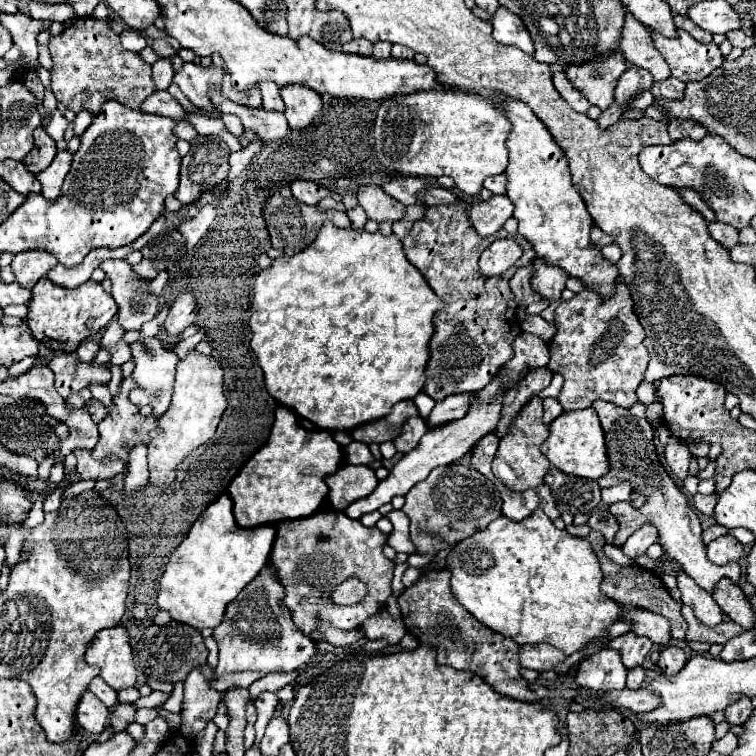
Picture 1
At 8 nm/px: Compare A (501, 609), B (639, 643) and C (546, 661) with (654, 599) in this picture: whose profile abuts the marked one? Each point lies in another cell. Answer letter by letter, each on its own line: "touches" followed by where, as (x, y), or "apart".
A: touches (602, 574)
B: apart
C: apart

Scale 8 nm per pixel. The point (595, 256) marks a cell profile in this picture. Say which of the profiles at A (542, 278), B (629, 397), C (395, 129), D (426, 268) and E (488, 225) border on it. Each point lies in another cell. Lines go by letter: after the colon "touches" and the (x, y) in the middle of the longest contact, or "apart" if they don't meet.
A: touches (554, 266)
B: touches (600, 297)
C: touches (507, 136)
D: touches (528, 242)
E: touches (512, 203)

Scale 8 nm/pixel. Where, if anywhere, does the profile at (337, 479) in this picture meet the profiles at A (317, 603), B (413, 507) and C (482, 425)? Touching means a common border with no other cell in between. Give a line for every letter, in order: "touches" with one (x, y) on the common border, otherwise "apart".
A: touches (336, 510)
B: apart
C: touches (362, 498)

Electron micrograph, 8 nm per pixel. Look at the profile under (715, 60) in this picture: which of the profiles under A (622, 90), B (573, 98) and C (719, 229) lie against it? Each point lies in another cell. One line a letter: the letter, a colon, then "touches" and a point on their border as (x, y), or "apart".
A: apart
B: apart
C: apart

